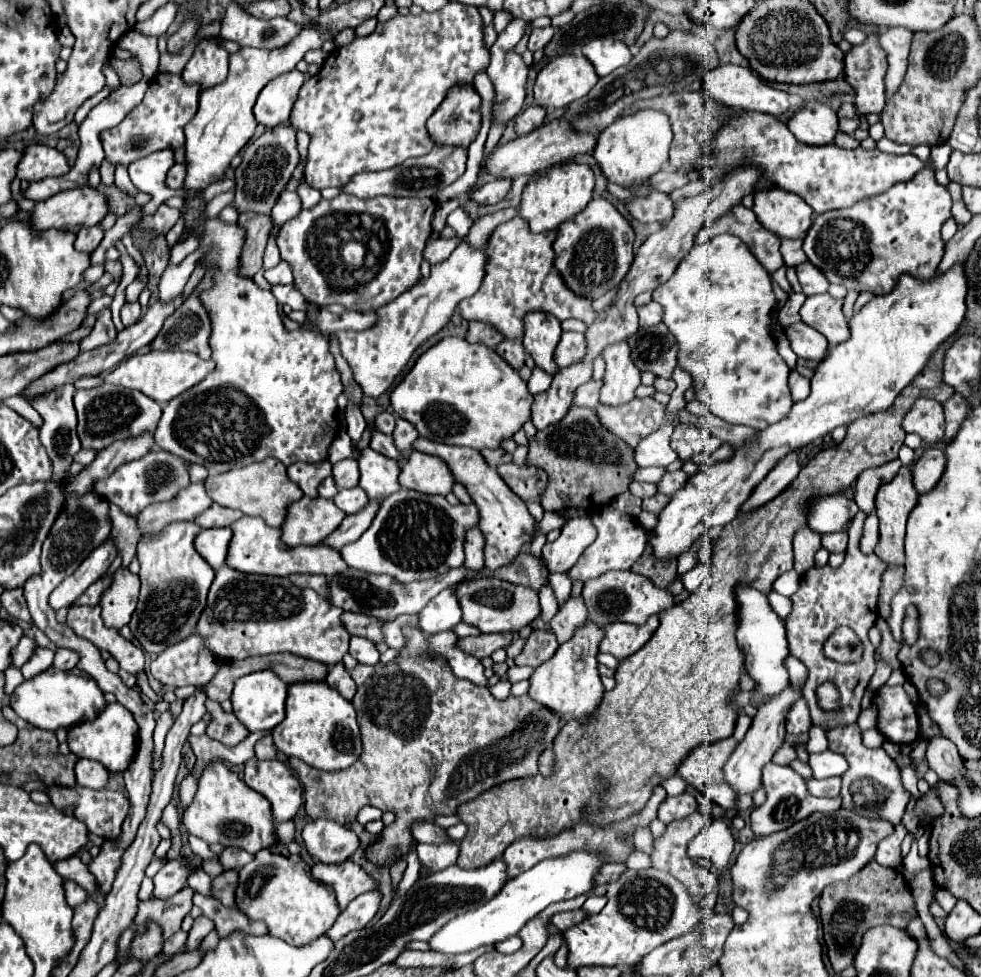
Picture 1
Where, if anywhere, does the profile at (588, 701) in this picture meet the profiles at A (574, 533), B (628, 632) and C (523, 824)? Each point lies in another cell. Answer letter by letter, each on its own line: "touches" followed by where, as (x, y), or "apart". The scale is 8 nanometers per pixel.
A: apart
B: touches (602, 638)
C: touches (591, 715)

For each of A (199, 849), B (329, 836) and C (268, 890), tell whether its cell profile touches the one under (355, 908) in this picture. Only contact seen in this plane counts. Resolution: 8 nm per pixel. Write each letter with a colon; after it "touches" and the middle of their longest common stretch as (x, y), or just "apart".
A: apart
B: apart
C: touches (334, 922)

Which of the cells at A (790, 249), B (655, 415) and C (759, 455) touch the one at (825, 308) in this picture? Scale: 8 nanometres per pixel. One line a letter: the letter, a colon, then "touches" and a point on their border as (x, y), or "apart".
A: apart
B: apart
C: touches (846, 338)

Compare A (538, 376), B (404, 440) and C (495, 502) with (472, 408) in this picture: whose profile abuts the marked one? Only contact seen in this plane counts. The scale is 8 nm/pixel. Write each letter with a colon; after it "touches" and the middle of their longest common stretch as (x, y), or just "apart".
A: touches (529, 389)
B: touches (409, 422)
C: touches (449, 444)

